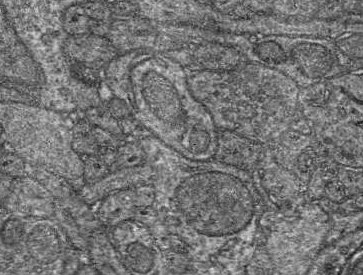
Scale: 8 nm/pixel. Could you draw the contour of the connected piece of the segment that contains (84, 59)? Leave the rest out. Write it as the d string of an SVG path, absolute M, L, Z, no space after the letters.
M90 33L69 36L64 43L64 52L71 61L83 63L100 71L119 55L106 37Z

